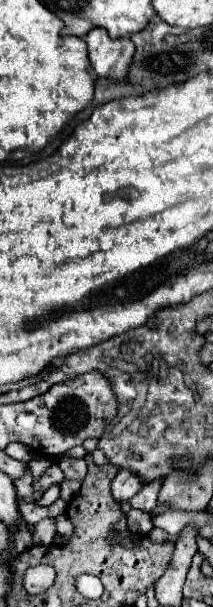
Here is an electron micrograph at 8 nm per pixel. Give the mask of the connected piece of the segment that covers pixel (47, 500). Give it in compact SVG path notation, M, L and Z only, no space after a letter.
M59 485L51 486L41 497L41 499L36 501L39 506L50 506L60 497L60 487Z

